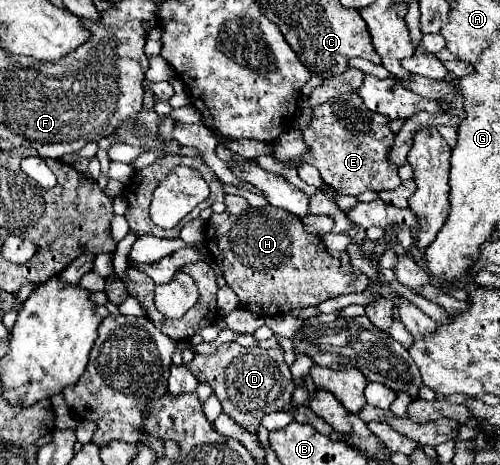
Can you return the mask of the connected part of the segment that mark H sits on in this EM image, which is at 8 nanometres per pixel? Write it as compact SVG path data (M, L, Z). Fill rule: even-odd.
M274 207L248 209L242 215L214 213L206 225L206 249L240 297L240 307L260 317L316 307L332 297L362 293L368 287L368 277L350 265L344 251L326 249L322 239L308 233L296 215Z

